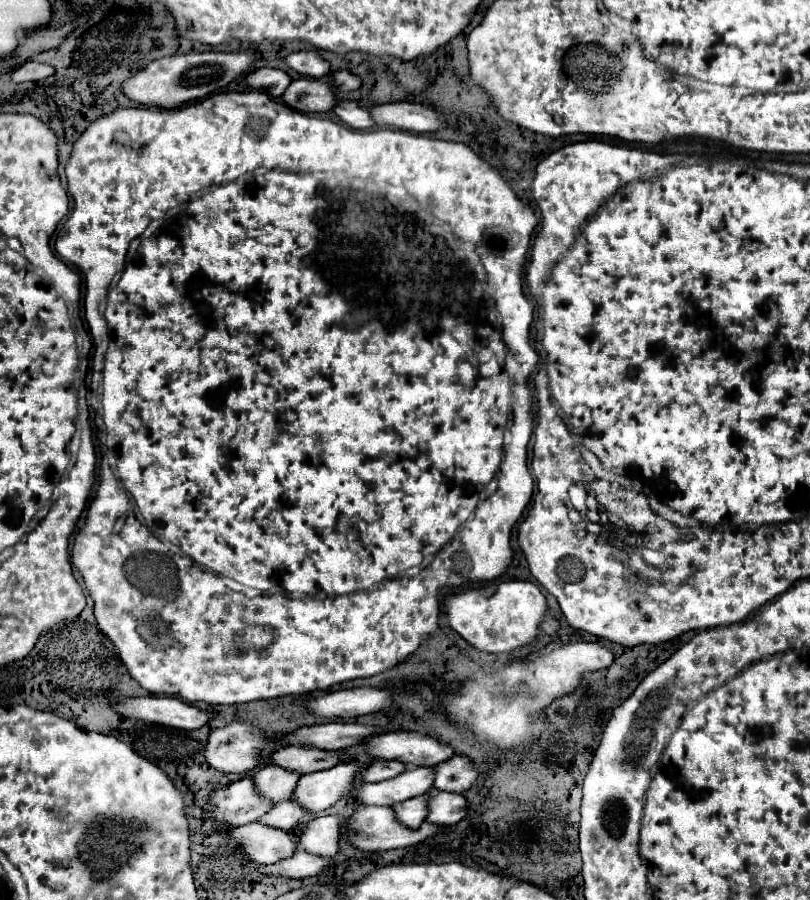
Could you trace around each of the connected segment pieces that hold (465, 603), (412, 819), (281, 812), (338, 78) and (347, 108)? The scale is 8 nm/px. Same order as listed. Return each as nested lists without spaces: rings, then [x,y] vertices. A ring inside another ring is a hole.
[[[528,580],[496,581],[462,589],[444,596],[442,604],[448,624],[474,648],[484,652],[512,652],[532,642],[538,634],[538,624],[548,610],[544,594]]]
[[[428,794],[394,804],[392,810],[394,810],[396,820],[400,824],[404,824],[406,828],[420,828],[420,824],[424,822],[424,816],[426,816],[426,802],[428,802]]]
[[[286,800],[284,804],[274,806],[262,818],[258,818],[258,822],[272,826],[272,828],[278,828],[278,830],[294,830],[304,816],[308,816],[304,812],[304,808],[300,808],[298,804],[290,804],[290,800]]]
[[[336,70],[336,72],[332,72],[332,80],[334,80],[334,84],[336,84],[342,92],[358,90],[360,84],[362,84],[358,76],[354,76],[354,74],[346,72],[346,70]]]
[[[342,100],[334,106],[334,114],[350,128],[356,128],[356,130],[366,130],[366,128],[372,128],[372,116],[368,112],[368,108],[352,102],[352,100]]]

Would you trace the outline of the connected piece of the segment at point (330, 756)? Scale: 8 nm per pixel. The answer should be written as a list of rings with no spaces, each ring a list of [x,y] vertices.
[[[286,746],[270,754],[270,764],[280,766],[284,770],[292,770],[298,774],[320,772],[336,766],[340,760],[334,752],[320,752],[318,748],[300,748],[300,746]]]

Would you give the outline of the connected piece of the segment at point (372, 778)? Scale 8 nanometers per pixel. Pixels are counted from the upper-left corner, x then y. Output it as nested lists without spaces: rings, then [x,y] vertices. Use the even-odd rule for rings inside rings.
[[[374,760],[362,774],[364,782],[380,782],[380,780],[388,780],[392,776],[398,776],[400,772],[404,772],[406,764],[400,764],[398,760]]]

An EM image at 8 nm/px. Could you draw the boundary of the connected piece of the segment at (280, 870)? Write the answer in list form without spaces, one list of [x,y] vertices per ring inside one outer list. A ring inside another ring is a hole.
[[[298,850],[294,856],[286,858],[286,860],[278,860],[276,864],[256,864],[252,862],[250,866],[264,874],[264,876],[280,876],[280,878],[306,878],[306,876],[314,876],[318,872],[322,872],[328,864],[332,864],[332,860],[320,860],[320,856],[312,856],[304,850]]]

